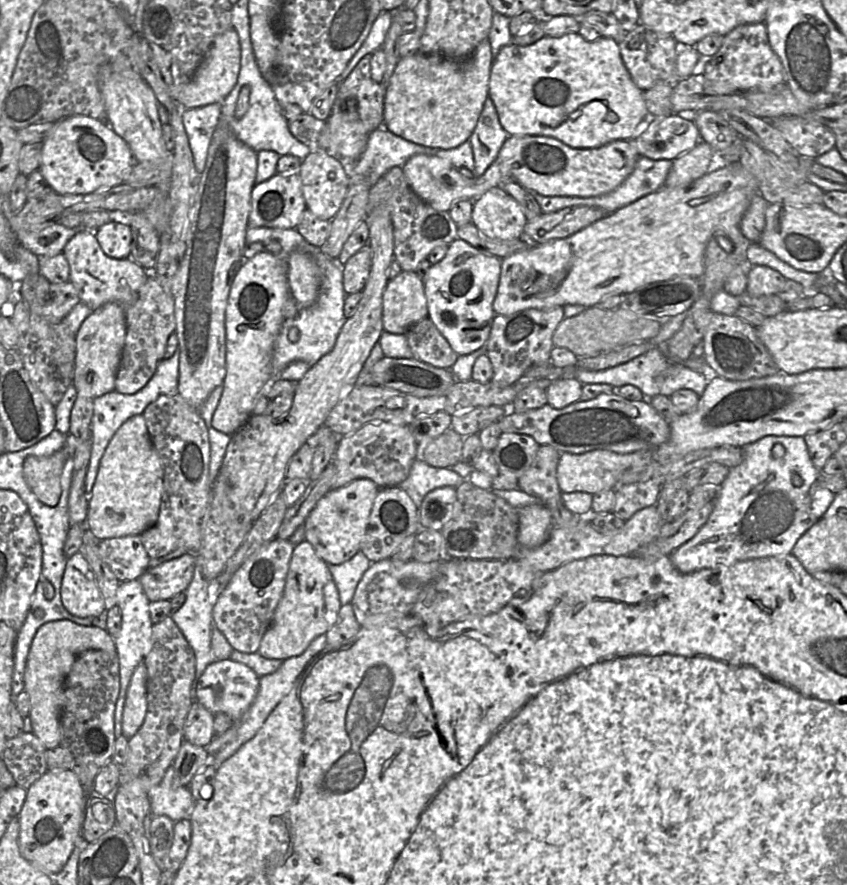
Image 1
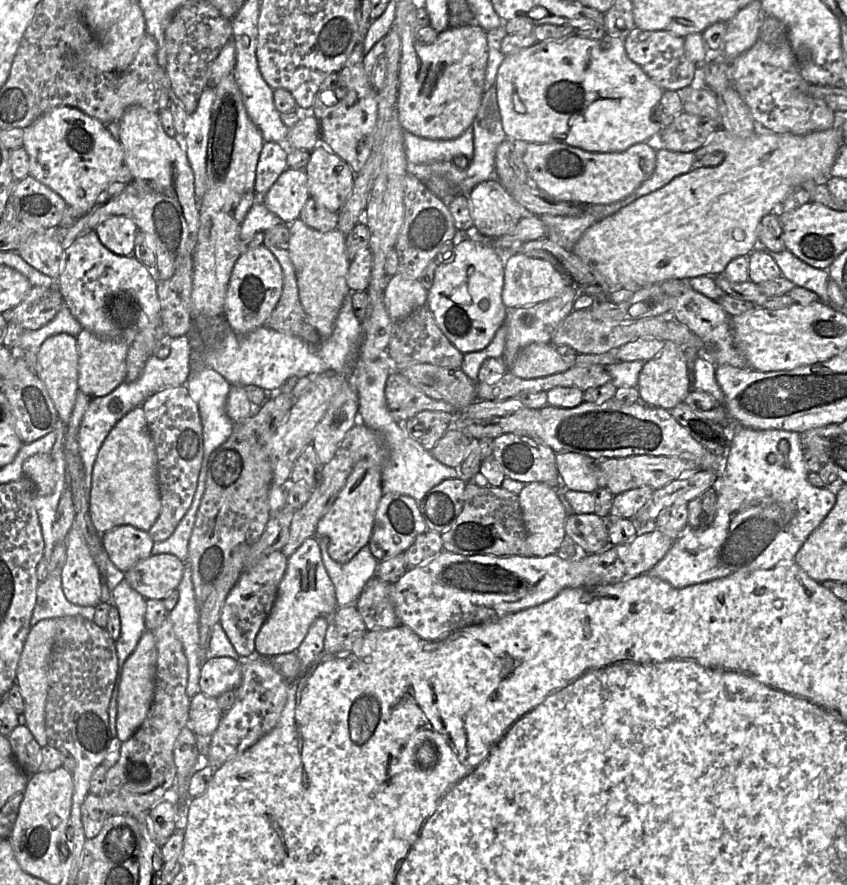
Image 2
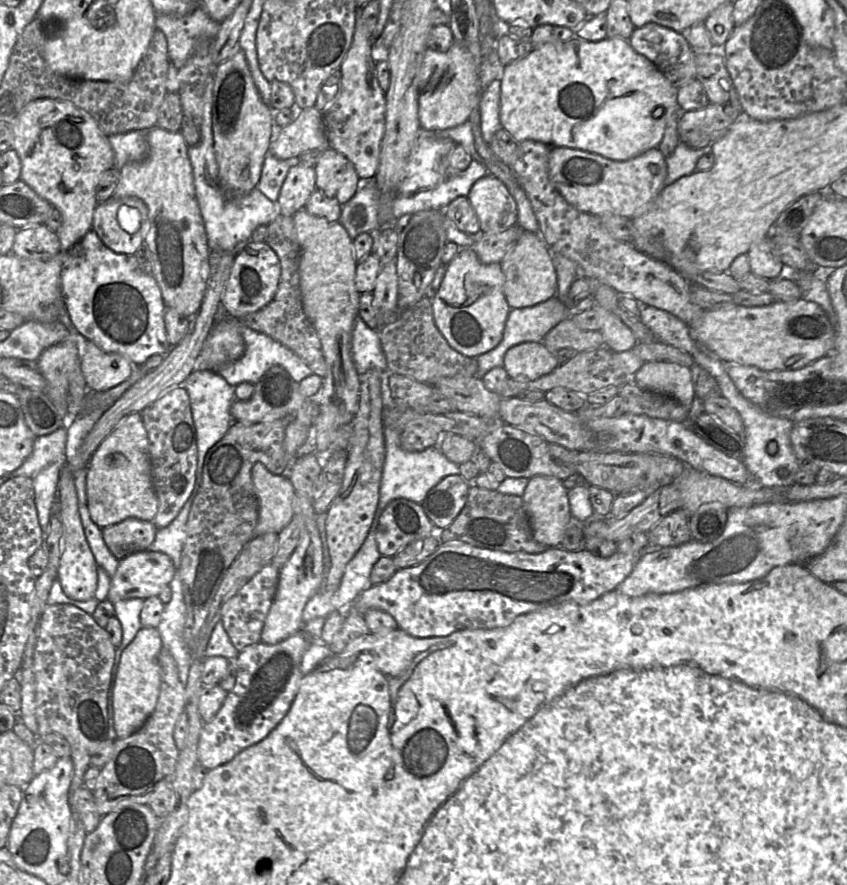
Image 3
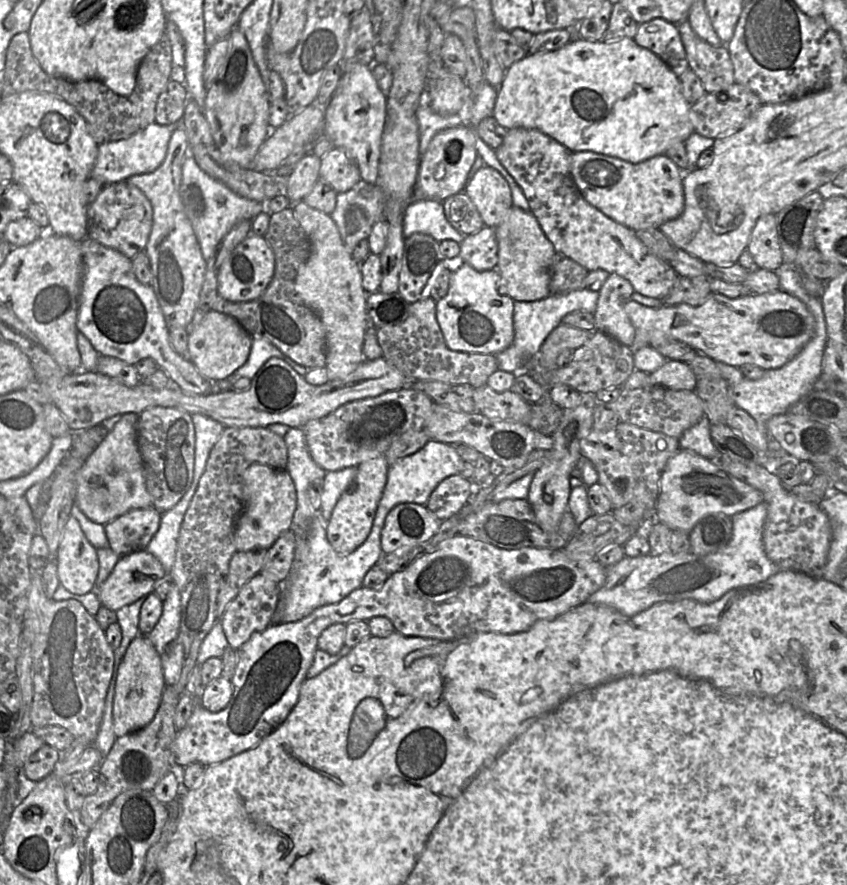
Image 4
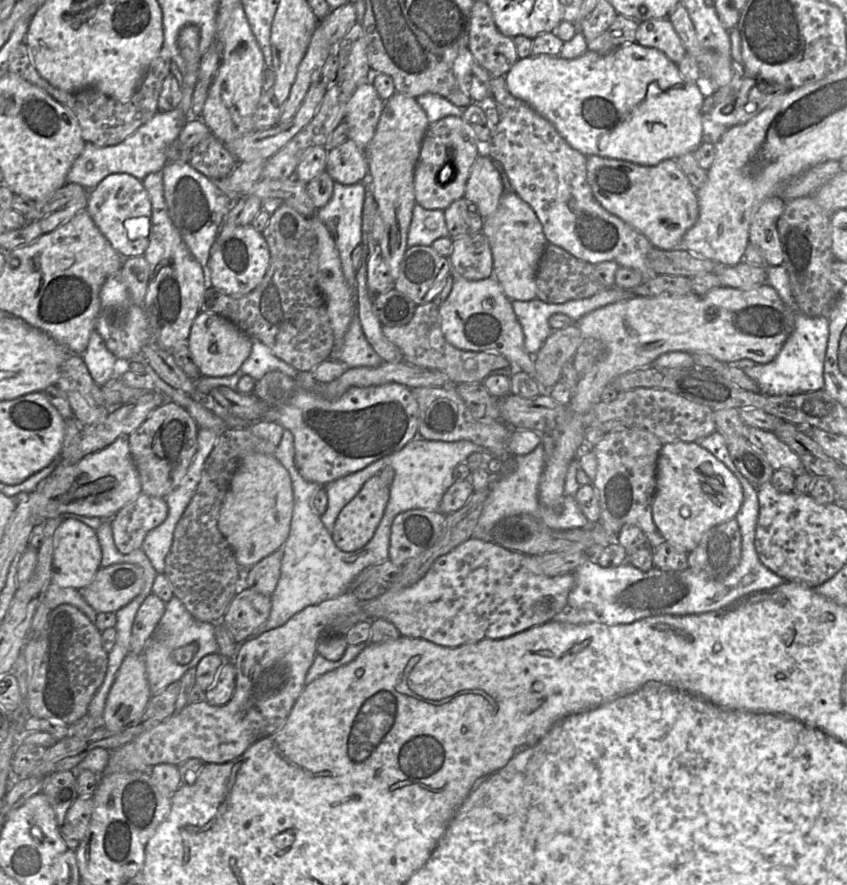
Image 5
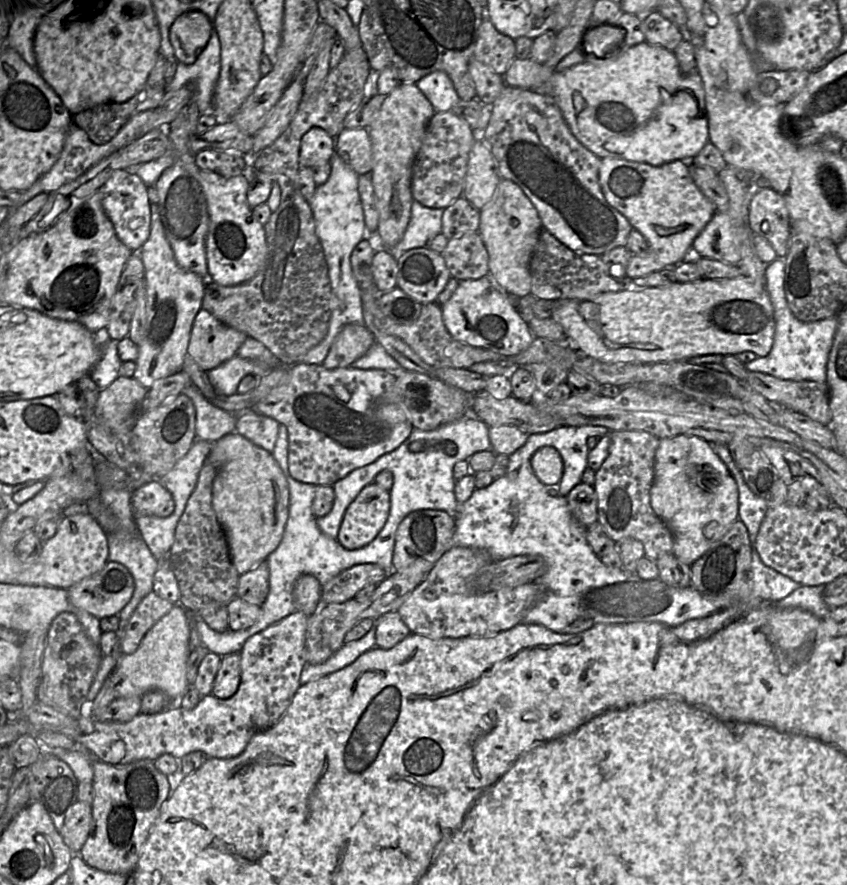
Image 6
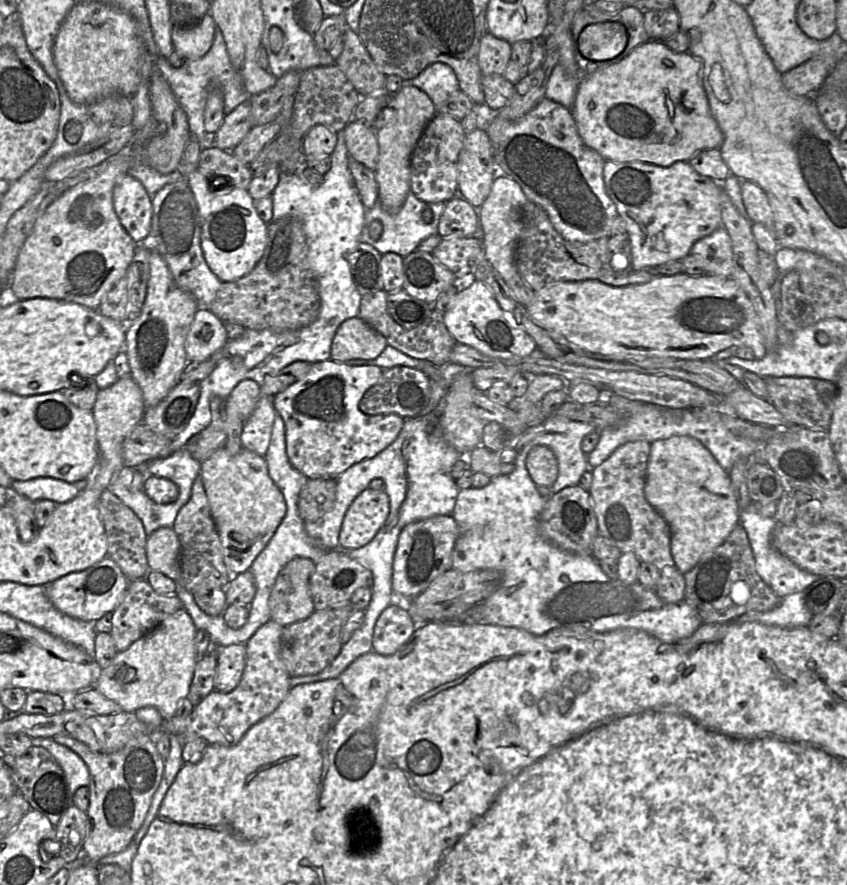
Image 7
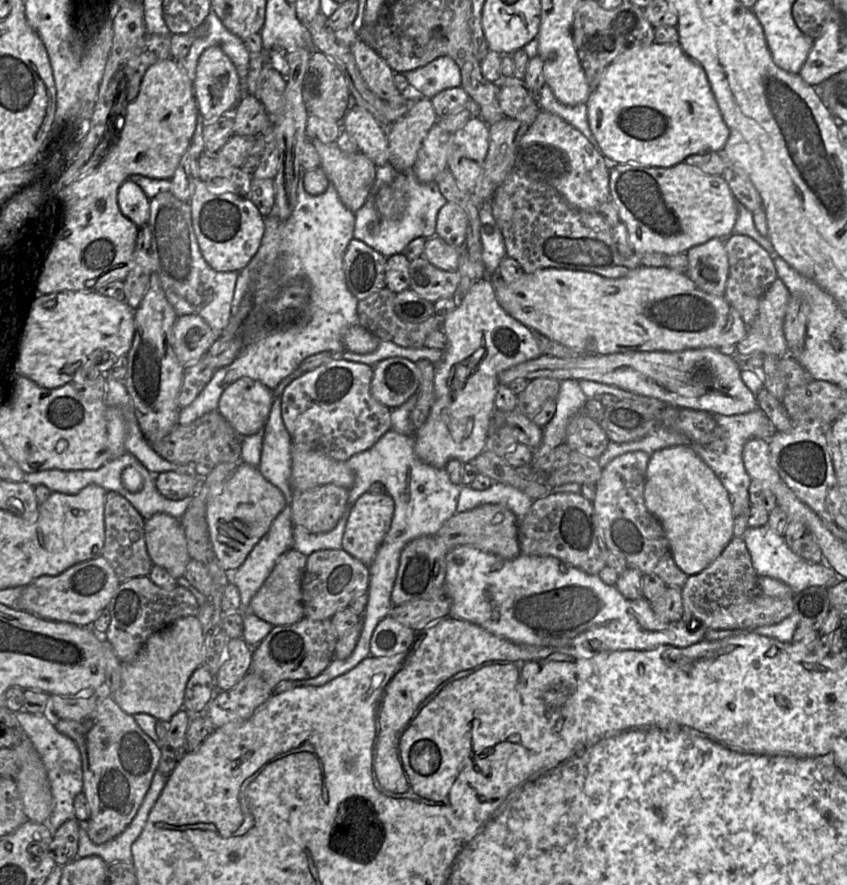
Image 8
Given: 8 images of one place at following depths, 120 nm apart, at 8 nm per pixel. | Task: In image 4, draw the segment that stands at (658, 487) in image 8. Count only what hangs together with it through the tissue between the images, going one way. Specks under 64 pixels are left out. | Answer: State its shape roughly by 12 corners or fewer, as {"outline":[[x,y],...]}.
{"outline":[[694,451],[661,475],[654,518],[690,533],[709,515],[763,502],[758,489]]}

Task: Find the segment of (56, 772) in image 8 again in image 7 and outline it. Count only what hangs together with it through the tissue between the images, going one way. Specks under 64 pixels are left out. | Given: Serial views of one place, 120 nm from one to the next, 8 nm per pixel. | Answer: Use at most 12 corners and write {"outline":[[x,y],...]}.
{"outline":[[31,738],[64,771],[69,791],[89,785],[82,758],[52,738]]}

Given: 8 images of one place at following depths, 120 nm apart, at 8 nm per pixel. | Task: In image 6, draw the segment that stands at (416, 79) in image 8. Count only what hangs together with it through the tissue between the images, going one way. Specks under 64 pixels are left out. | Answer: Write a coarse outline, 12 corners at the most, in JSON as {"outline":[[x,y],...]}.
{"outline":[[432,72],[415,85],[436,113],[459,101],[451,79]]}

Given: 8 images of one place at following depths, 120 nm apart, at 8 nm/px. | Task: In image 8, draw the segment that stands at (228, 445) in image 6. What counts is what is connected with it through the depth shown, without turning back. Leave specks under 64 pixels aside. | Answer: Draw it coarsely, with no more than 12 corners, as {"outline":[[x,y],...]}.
{"outline":[[242,462],[209,495],[206,521],[231,575],[286,507]]}

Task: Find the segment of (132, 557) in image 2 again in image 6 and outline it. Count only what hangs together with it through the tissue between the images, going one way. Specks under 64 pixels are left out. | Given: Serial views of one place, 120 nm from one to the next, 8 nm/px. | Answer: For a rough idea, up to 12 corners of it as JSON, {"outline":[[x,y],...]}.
{"outline":[[152,480],[132,491],[134,517],[168,517],[171,493]]}

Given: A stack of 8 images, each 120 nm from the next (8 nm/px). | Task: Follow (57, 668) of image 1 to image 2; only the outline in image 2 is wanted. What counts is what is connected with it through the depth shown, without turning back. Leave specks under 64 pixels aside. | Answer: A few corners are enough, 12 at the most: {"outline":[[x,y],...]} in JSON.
{"outline":[[58,618],[31,627],[16,672],[26,725],[48,745],[48,666]]}

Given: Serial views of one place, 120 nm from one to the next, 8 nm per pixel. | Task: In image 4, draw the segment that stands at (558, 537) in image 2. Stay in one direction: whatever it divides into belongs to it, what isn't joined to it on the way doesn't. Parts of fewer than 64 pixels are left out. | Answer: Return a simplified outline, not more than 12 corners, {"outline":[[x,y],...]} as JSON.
{"outline":[[596,393],[564,409],[527,501],[541,528],[557,532],[580,441],[593,429]]}

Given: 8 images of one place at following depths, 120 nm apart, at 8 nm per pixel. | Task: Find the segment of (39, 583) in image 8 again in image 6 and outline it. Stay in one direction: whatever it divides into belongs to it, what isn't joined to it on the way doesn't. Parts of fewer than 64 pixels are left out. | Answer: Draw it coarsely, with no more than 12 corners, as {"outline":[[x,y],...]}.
{"outline":[[108,561],[67,592],[101,619],[118,615],[134,592],[125,566]]}

